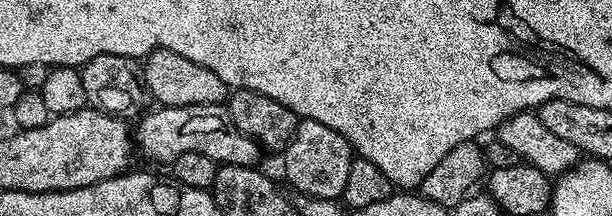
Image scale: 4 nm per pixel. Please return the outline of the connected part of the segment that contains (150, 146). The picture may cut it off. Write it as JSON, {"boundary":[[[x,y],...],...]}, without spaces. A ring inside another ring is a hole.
{"boundary":[[[217,103],[205,105],[181,105],[180,107],[164,107],[162,105],[148,110],[143,120],[133,131],[133,143],[147,159],[155,163],[170,165],[181,153],[205,153],[205,157],[213,157],[217,164],[241,165],[255,167],[258,164],[261,148],[259,142],[236,127],[232,127],[226,106]]]}

